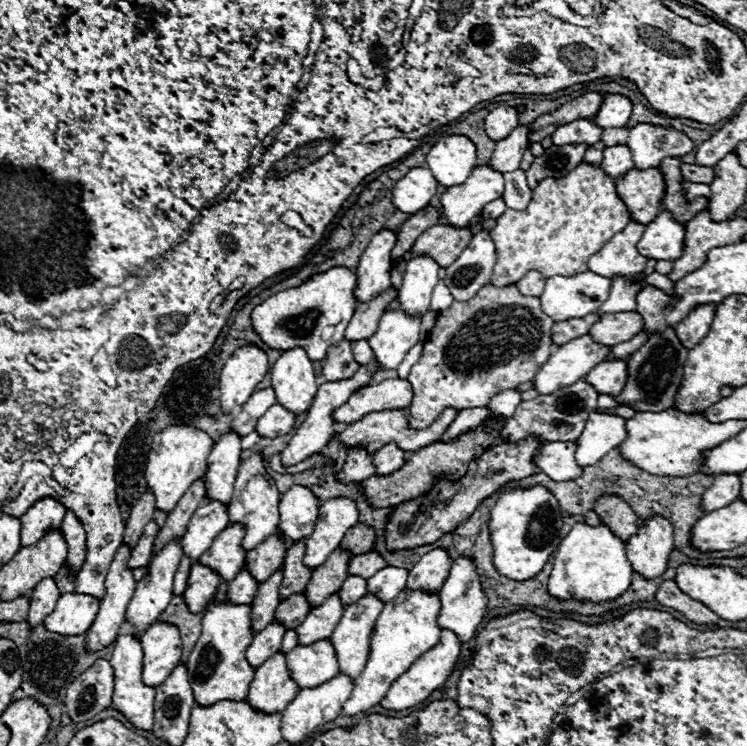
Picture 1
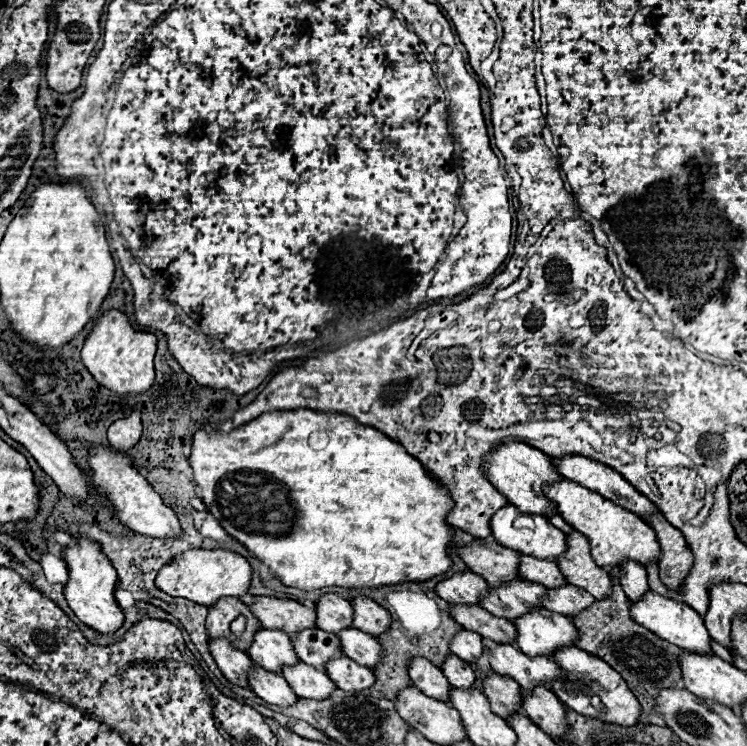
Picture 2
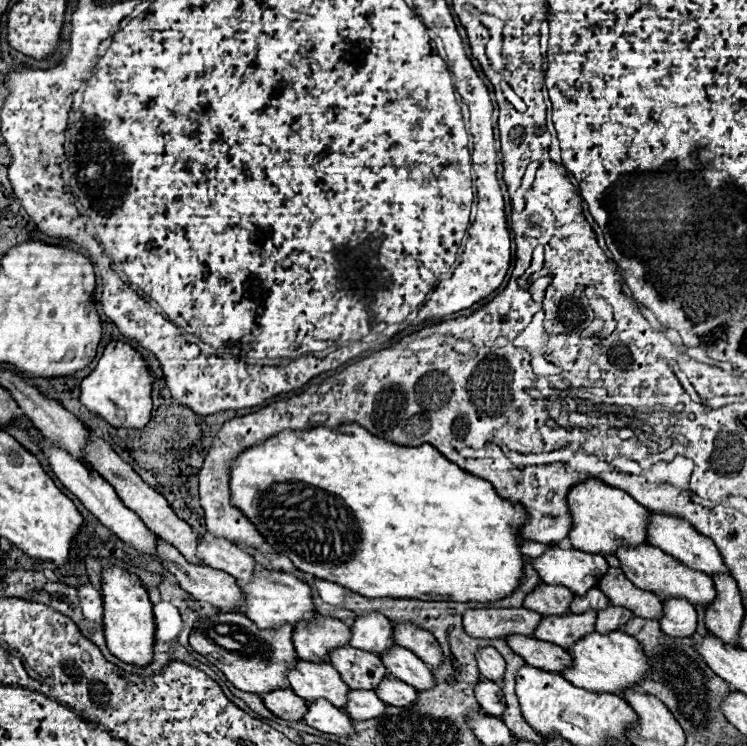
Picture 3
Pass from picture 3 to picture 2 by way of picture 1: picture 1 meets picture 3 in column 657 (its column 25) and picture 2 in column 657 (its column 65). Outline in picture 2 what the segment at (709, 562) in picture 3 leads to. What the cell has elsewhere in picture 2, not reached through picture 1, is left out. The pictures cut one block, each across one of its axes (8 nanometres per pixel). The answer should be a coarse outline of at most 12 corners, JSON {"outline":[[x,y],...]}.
{"outline":[[584,456],[554,458],[564,478],[638,516],[660,510],[616,470]]}

